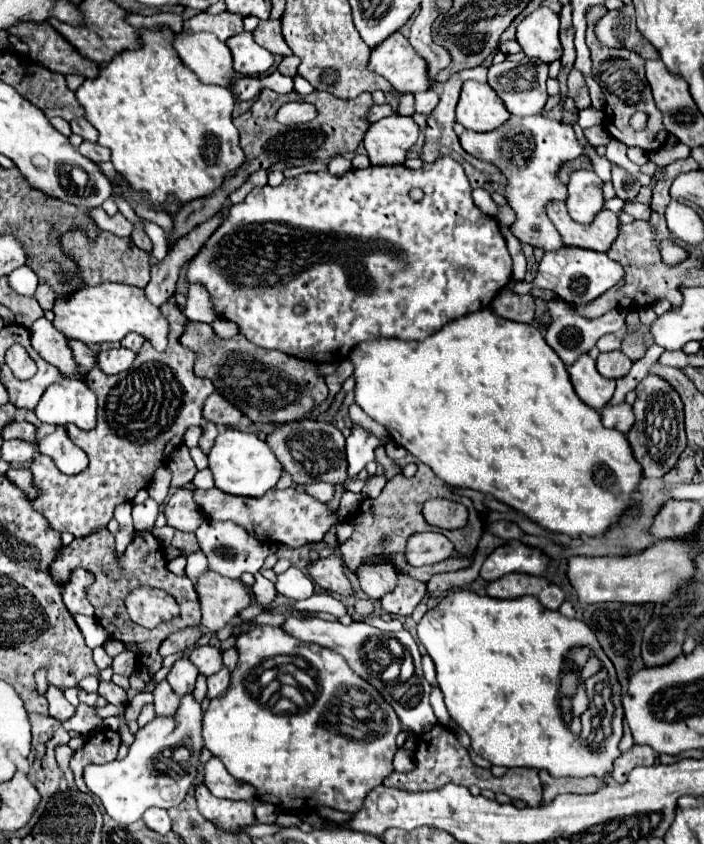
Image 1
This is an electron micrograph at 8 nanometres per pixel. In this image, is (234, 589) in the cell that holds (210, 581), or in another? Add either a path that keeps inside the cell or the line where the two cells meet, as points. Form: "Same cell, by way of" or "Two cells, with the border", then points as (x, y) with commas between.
Same cell, by way of (221, 591)

